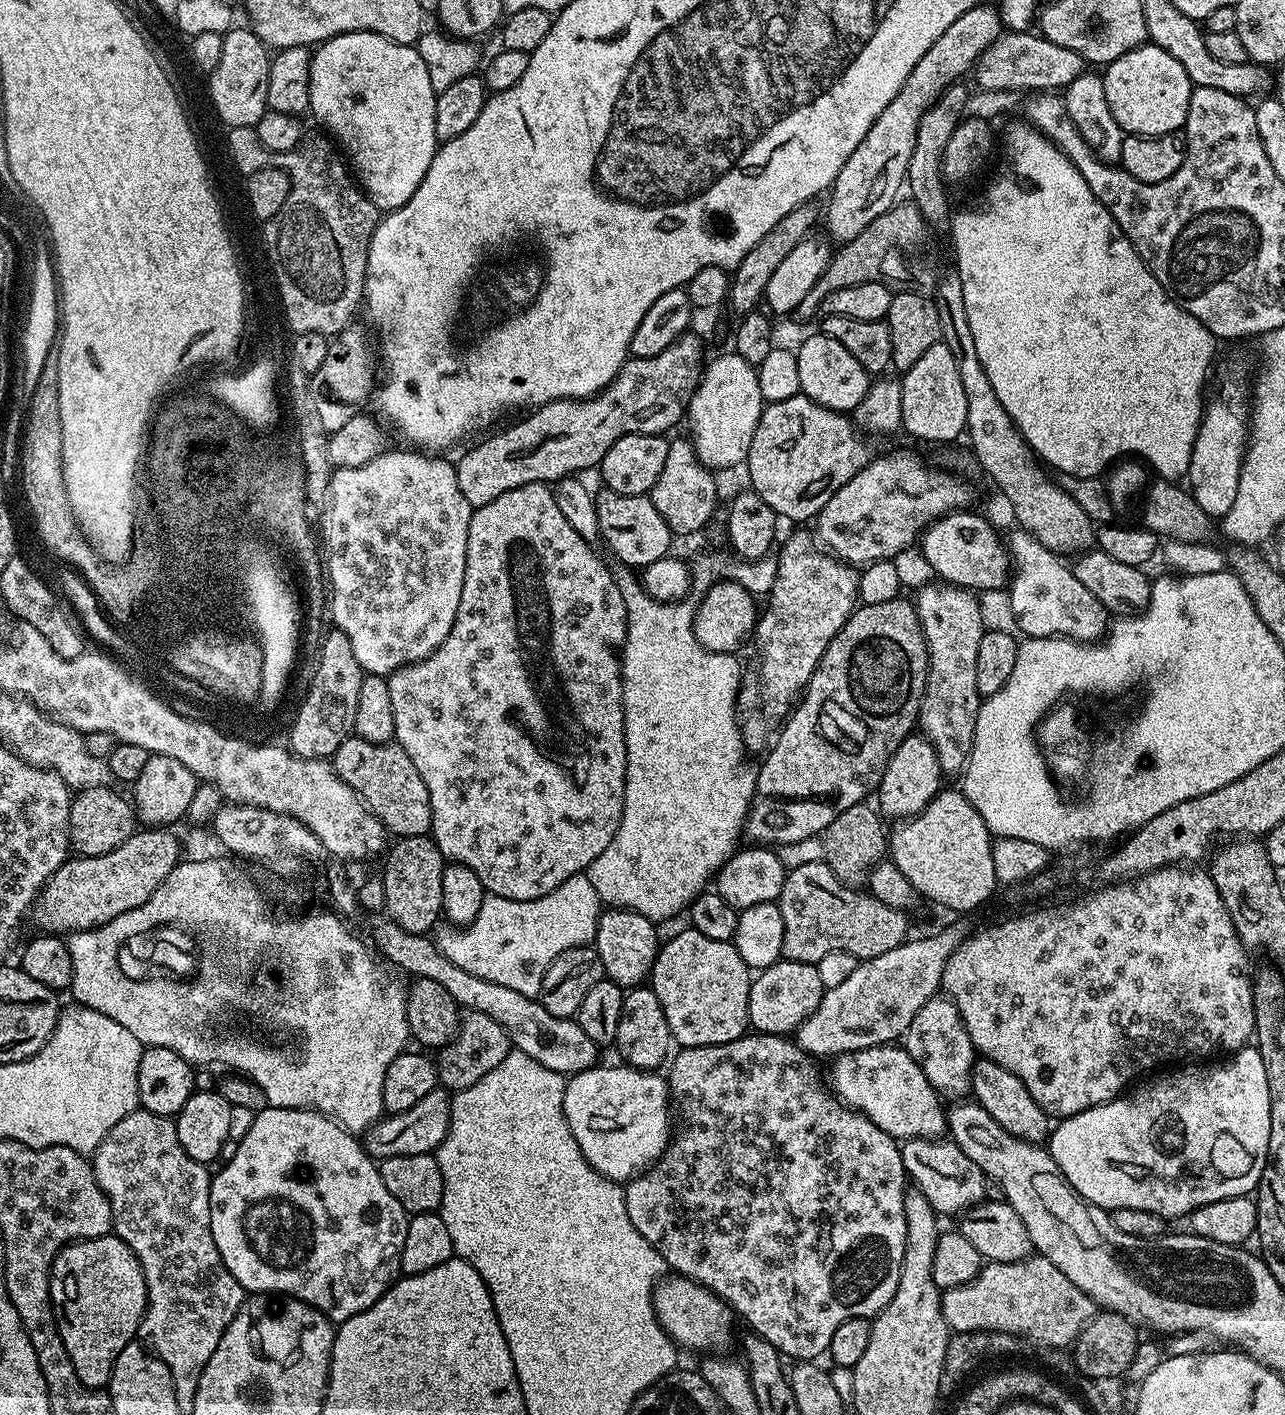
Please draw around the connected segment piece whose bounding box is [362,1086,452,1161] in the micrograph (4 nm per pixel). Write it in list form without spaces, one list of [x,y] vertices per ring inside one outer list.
[[[438,1086],[422,1102],[410,1106],[410,1110],[385,1115],[363,1133],[362,1143],[368,1155],[377,1161],[394,1158],[402,1154],[432,1154],[446,1138],[452,1121],[452,1096]]]

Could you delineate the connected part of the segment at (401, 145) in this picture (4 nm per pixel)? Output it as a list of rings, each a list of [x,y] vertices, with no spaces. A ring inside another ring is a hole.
[[[347,32],[341,36],[325,40],[312,52],[312,69],[310,70],[311,115],[316,115],[329,128],[327,131],[334,137],[335,143],[346,153],[347,163],[350,165],[359,187],[364,195],[374,202],[374,206],[380,209],[381,213],[387,214],[393,212],[395,208],[406,206],[406,202],[410,202],[410,198],[414,198],[414,190],[418,190],[418,186],[422,186],[422,178],[426,178],[426,170],[430,170],[430,162],[438,147],[436,131],[434,130],[436,94],[434,86],[430,86],[430,73],[426,70],[426,62],[422,62],[422,54],[418,54],[418,50],[411,44],[399,44],[390,38],[379,36],[377,32]]]

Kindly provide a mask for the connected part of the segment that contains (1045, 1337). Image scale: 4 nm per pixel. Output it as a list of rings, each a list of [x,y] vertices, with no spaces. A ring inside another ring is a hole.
[[[1033,1254],[1018,1262],[985,1263],[973,1280],[962,1286],[947,1289],[940,1297],[942,1314],[953,1333],[968,1331],[1002,1331],[1021,1336],[1025,1341],[1033,1340],[1036,1344],[1044,1344],[1045,1349],[1065,1348],[1076,1343],[1076,1336],[1091,1322],[1098,1311],[1094,1303],[1054,1262],[1044,1256]]]

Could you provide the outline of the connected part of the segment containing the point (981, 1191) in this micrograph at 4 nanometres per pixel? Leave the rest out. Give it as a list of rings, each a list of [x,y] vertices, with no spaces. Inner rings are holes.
[[[948,1138],[903,1141],[900,1157],[907,1179],[914,1183],[915,1191],[921,1192],[930,1206],[941,1217],[963,1214],[986,1196],[986,1177],[974,1161],[966,1158],[962,1150]]]

